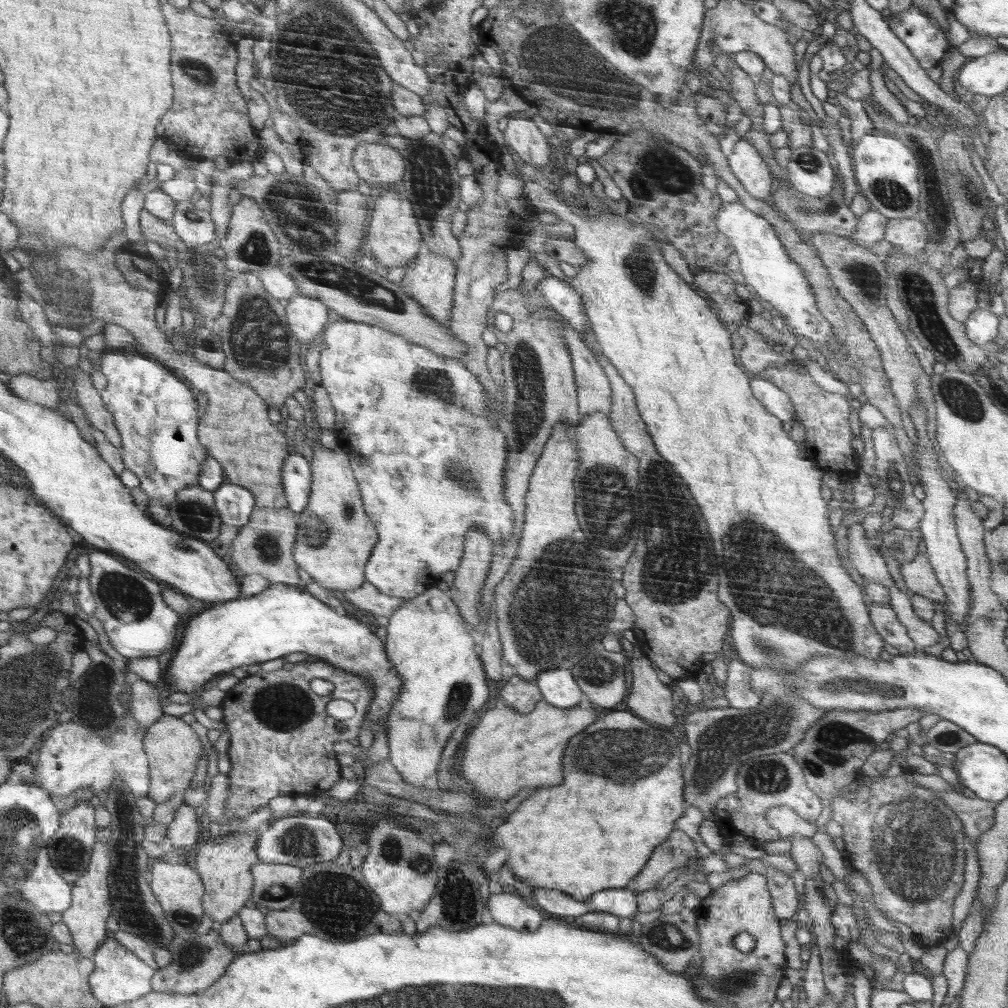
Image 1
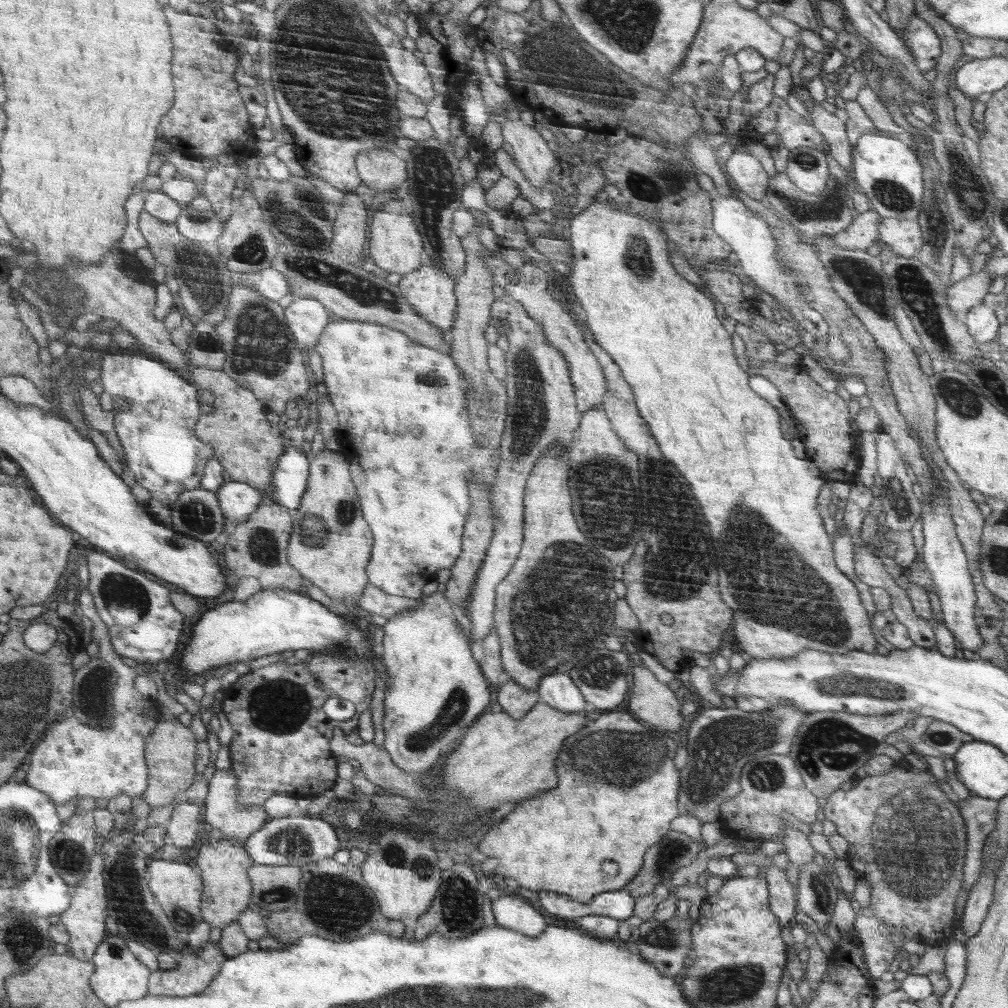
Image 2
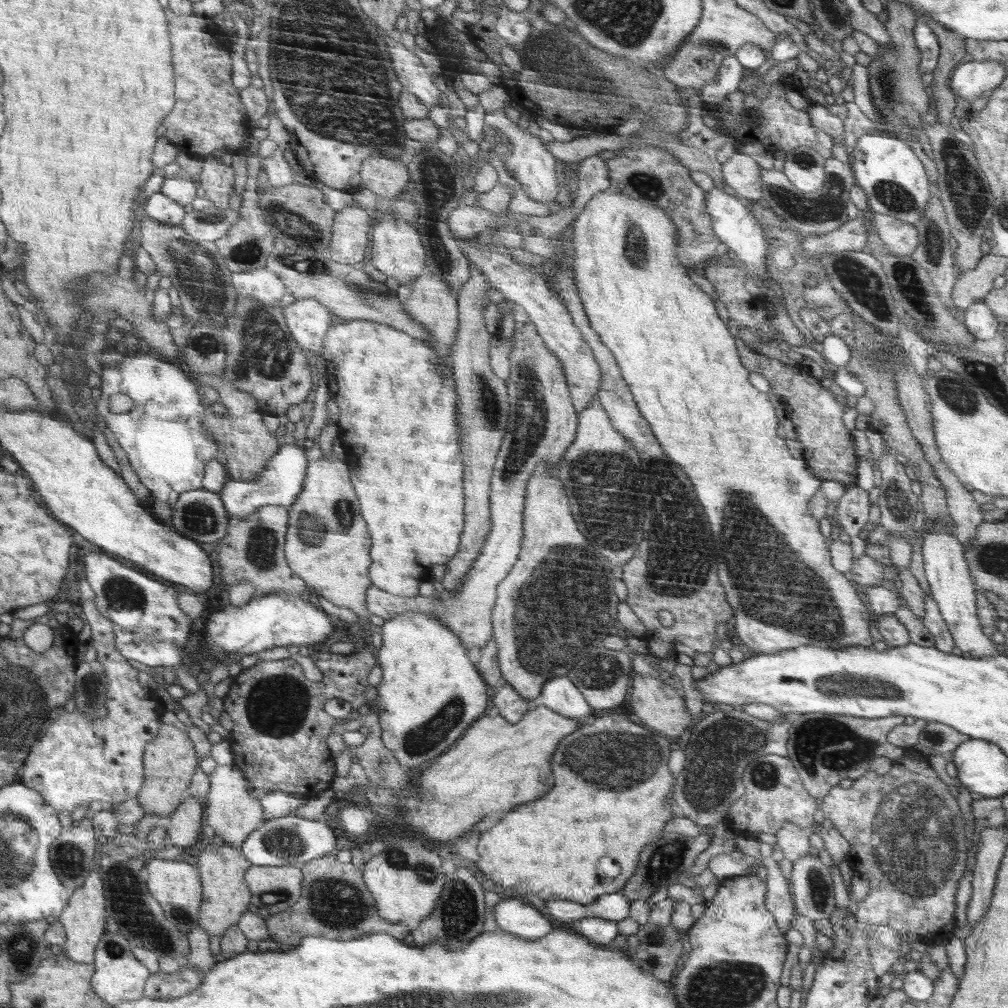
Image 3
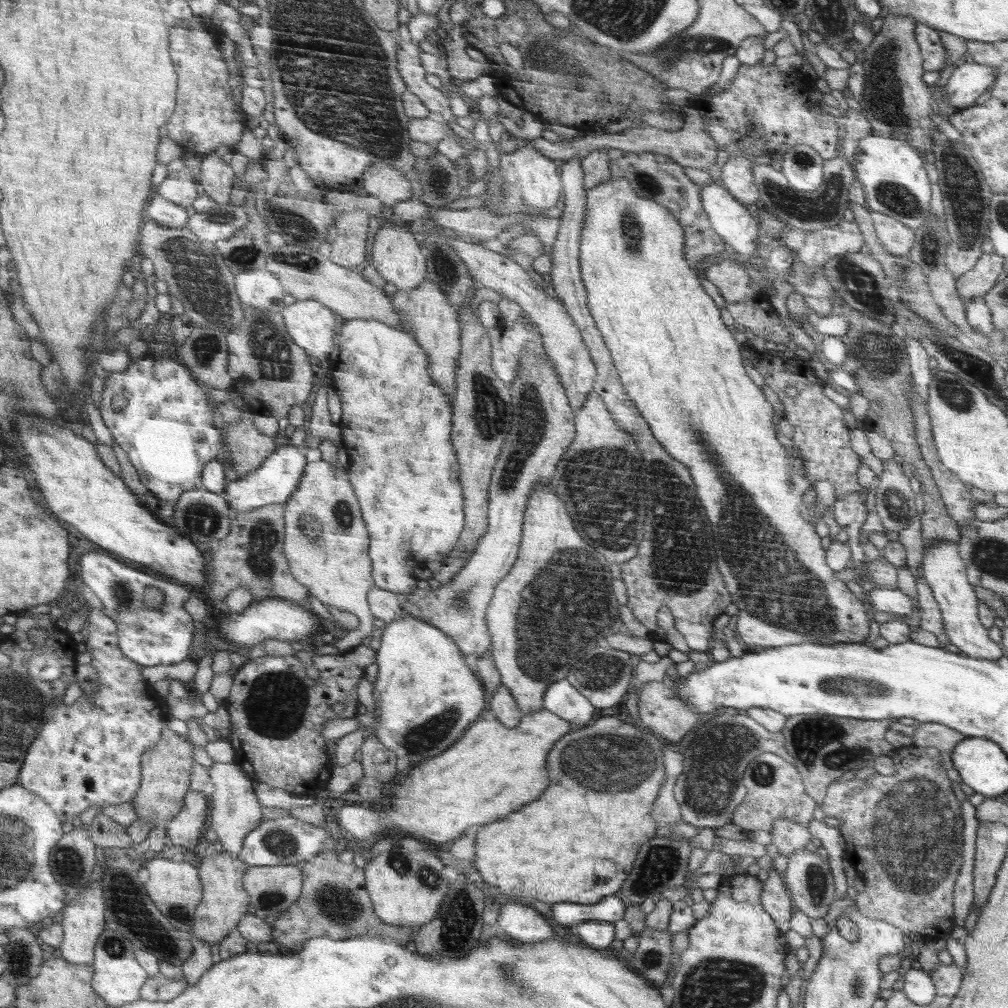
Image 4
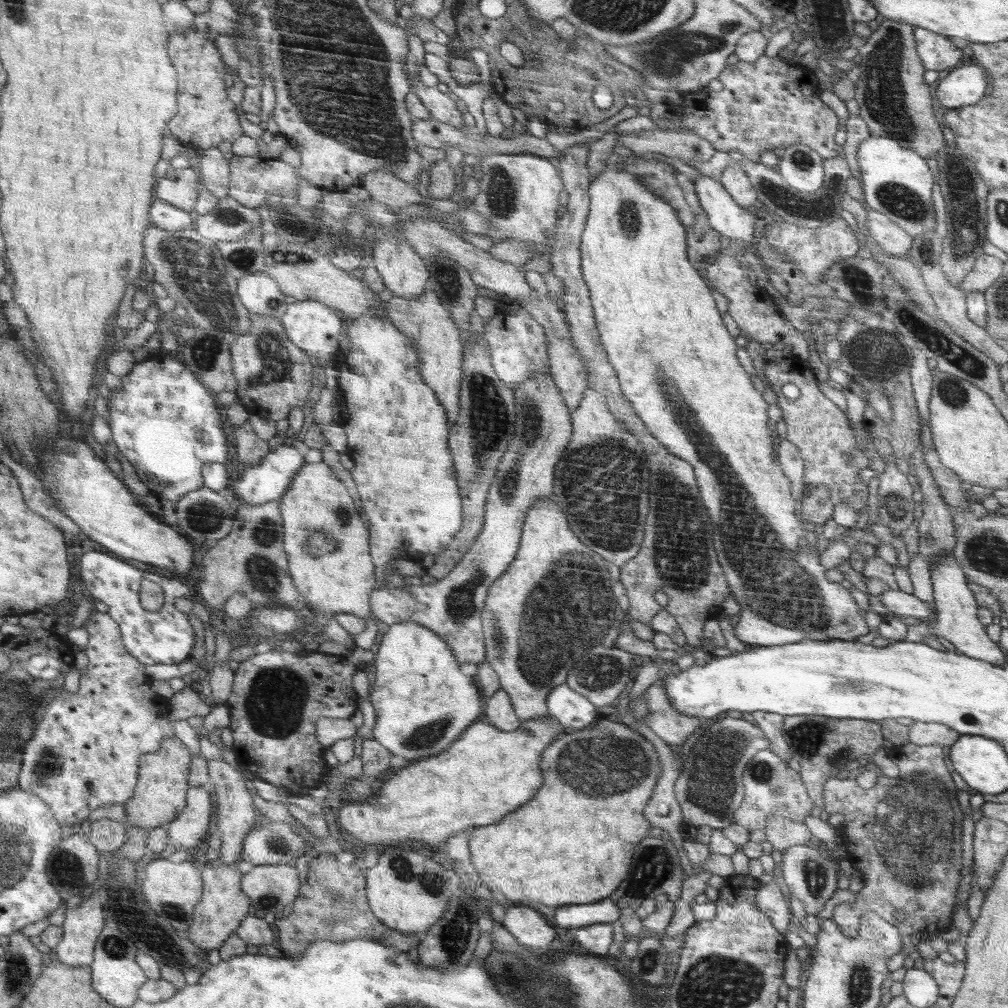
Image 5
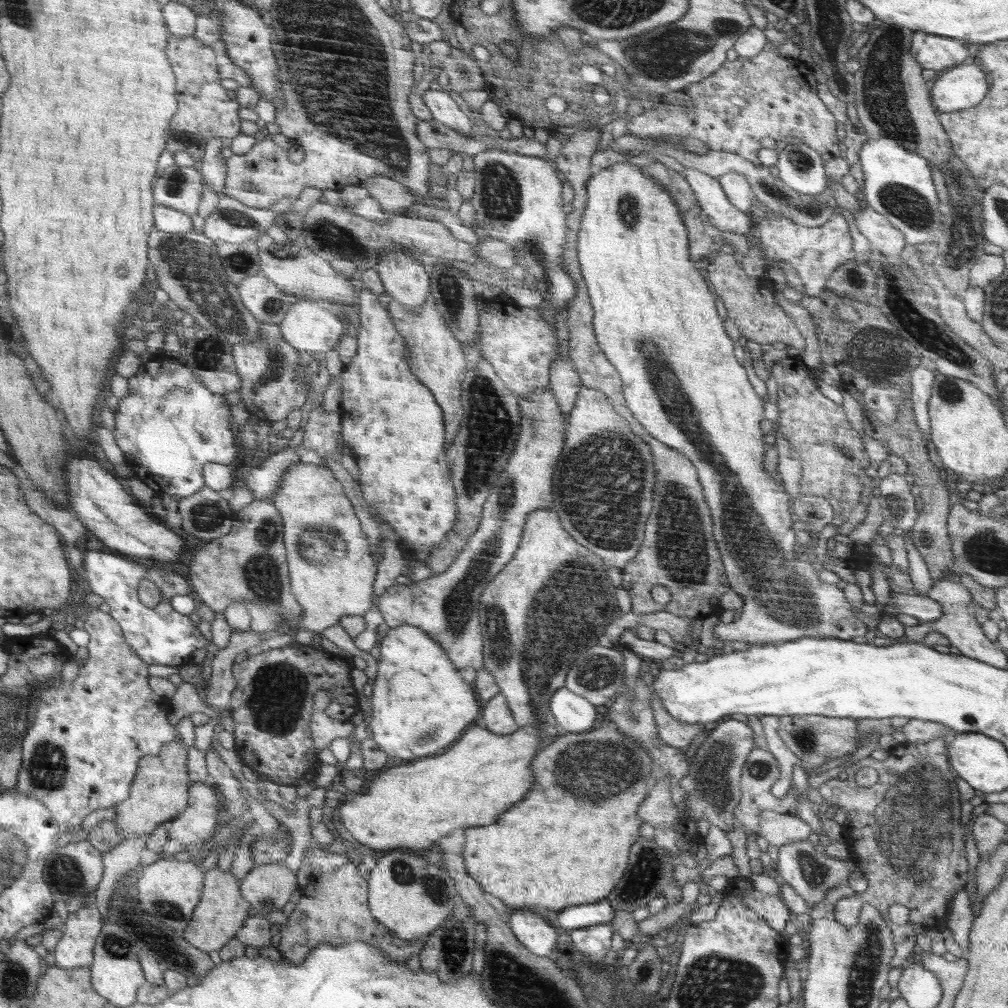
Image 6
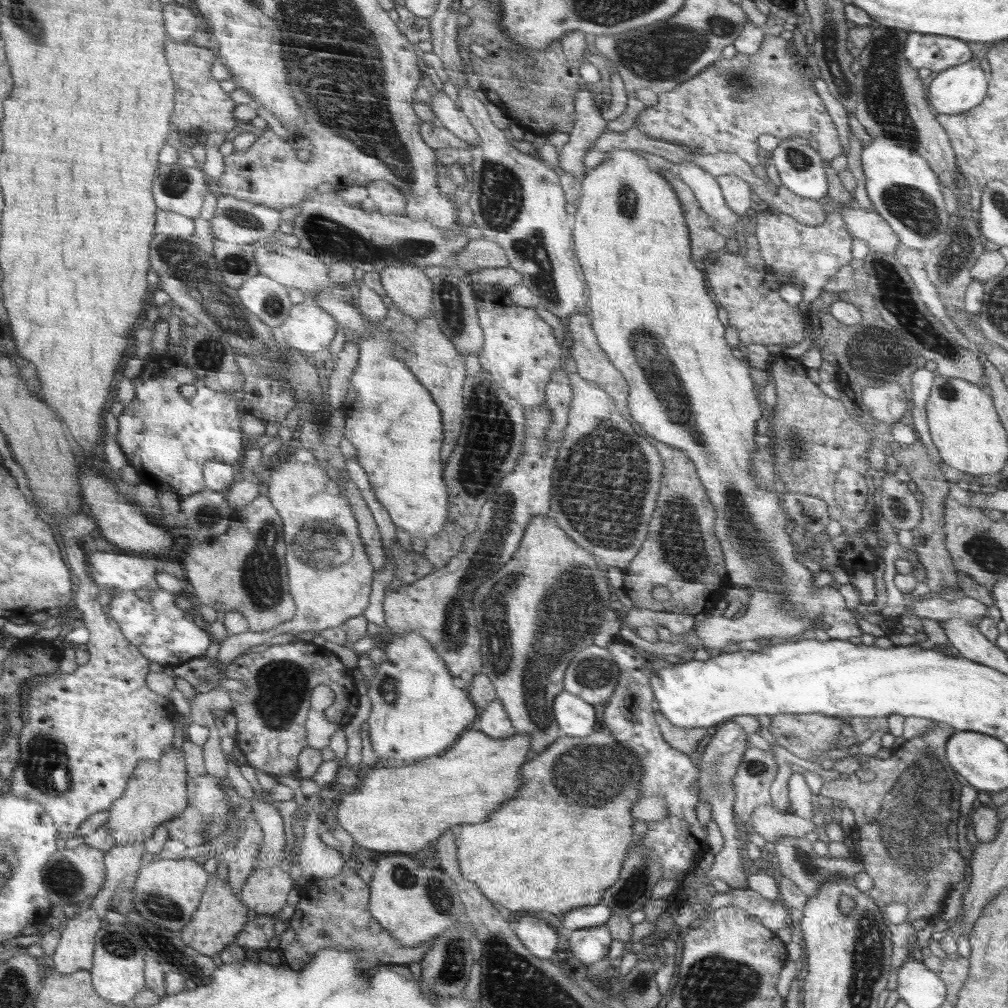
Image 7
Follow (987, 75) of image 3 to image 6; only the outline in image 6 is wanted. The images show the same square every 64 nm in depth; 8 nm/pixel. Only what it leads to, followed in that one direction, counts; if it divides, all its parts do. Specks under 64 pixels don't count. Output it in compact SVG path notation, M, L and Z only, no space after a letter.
M969 60L946 69L931 88L931 100L938 112L954 112L979 105L990 89L986 73Z

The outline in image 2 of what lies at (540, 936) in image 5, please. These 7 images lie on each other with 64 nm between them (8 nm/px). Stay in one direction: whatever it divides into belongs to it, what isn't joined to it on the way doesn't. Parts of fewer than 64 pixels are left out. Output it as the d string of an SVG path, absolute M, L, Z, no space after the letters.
M502 896L492 902L492 912L497 925L510 930L520 930L528 936L538 936L546 928L546 920L530 904L514 896Z

